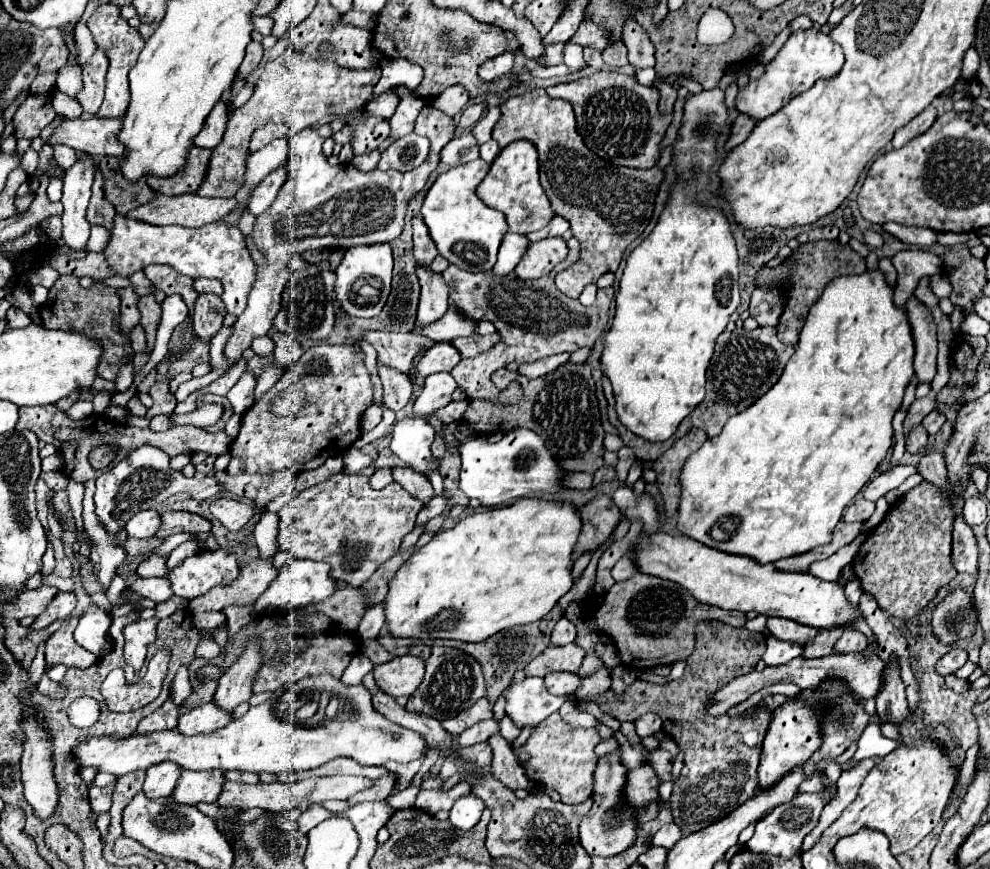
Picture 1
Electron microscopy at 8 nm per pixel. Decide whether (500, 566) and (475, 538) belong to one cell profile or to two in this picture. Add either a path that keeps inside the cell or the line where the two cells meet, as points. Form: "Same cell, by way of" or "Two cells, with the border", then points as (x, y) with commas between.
Same cell, by way of (490, 551)

